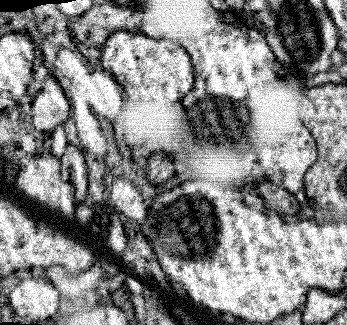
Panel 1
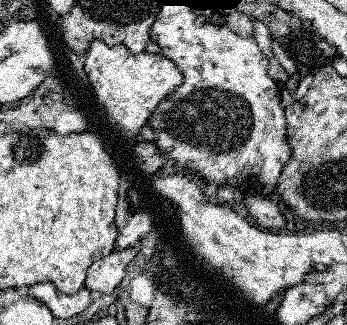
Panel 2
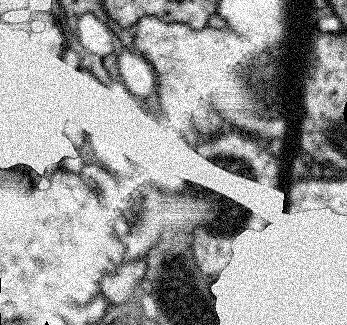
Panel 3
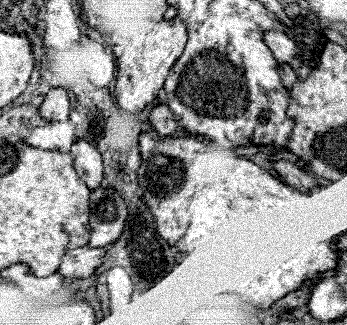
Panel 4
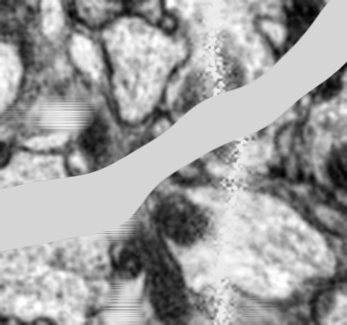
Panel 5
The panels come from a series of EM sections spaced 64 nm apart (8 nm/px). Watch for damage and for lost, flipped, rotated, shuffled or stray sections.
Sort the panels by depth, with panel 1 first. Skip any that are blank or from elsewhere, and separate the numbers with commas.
1, 3, 2, 4, 5

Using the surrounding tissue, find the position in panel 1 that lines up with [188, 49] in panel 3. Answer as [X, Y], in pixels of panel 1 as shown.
[151, 62]

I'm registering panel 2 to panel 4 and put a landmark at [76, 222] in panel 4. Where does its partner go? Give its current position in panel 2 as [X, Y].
[101, 224]

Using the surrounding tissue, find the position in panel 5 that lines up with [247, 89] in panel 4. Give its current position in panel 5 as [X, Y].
[242, 77]

